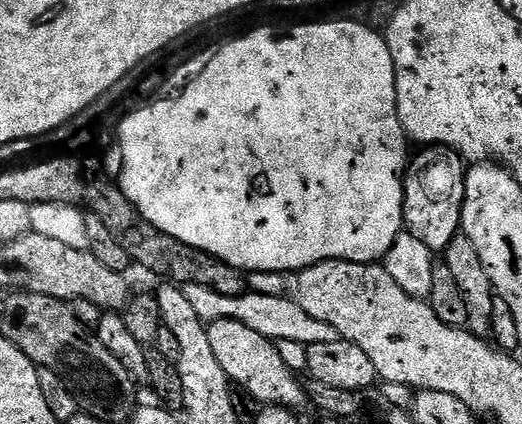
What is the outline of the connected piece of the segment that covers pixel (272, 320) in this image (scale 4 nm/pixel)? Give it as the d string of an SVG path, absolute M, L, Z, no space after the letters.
M186 285L184 286L184 291L187 299L191 301L191 307L195 307L195 315L199 315L202 321L206 323L219 320L238 321L247 327L251 327L251 331L259 331L259 335L269 338L274 343L291 340L294 343L303 343L310 346L335 343L339 339L335 327L327 327L327 323L319 323L319 319L311 319L311 315L307 315L297 305L296 300L290 298L288 301L285 297L272 297L269 293L252 293L252 291L246 292L240 297L224 297L207 287L199 287L198 285Z

